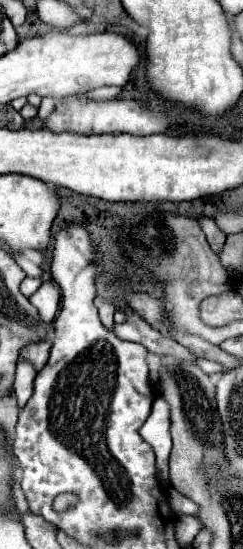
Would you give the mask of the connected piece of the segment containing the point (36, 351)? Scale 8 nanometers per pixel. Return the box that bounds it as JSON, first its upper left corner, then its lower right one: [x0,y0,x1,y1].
[20,339,52,371]

